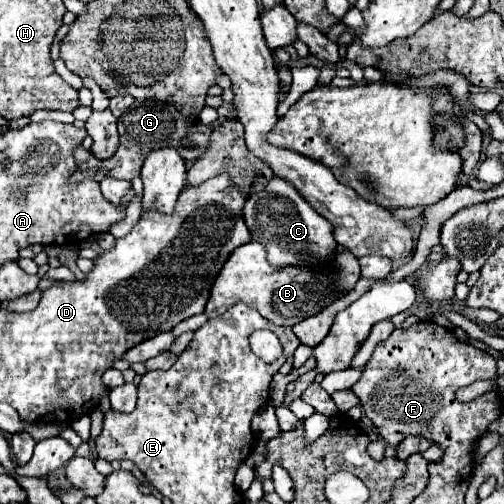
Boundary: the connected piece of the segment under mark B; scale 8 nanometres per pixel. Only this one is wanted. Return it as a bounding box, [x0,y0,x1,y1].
[205,242,361,326]

